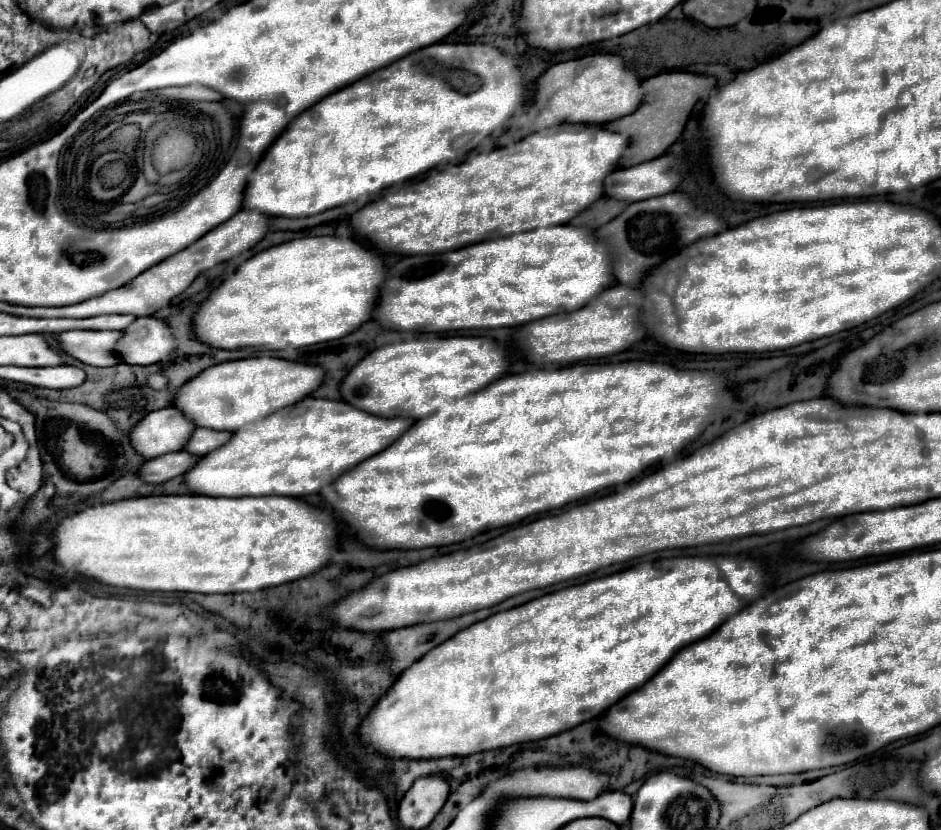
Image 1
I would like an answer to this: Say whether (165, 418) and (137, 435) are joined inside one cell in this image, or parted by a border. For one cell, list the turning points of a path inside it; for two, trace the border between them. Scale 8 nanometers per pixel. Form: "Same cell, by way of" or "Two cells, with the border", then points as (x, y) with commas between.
Same cell, by way of (150, 424)

